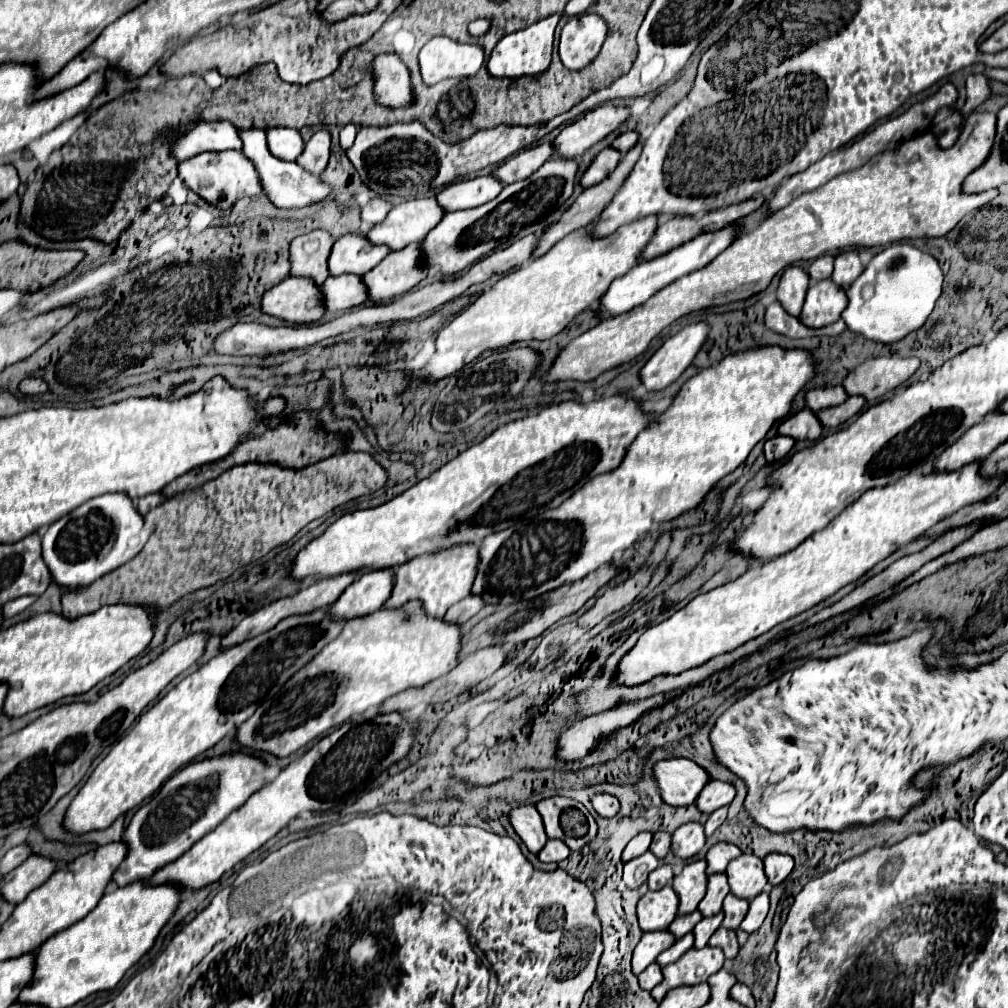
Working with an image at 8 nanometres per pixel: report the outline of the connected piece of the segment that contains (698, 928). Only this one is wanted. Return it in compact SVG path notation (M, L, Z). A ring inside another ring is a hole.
M722 912L710 916L710 918L702 918L696 926L694 926L694 936L696 936L696 942L694 942L694 948L704 948L708 944L708 938L720 928L722 924Z

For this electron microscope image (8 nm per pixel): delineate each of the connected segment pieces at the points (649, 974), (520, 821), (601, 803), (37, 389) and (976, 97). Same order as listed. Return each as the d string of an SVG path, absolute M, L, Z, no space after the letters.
M650 964L650 966L638 976L638 980L640 980L640 986L642 986L644 990L652 990L656 984L662 982L662 968L660 968L658 964Z
M524 804L510 810L510 824L522 842L528 846L530 852L538 854L540 848L546 844L548 836L542 826L542 816L536 812L534 804Z
M594 794L592 796L592 806L604 818L612 818L620 808L616 796L612 796L612 794Z
M24 378L20 382L20 392L24 394L42 394L48 390L48 384L46 380L40 380L40 378Z
M982 74L968 76L968 110L978 108L990 96L992 96L992 88L990 88L990 82L986 76L982 76Z

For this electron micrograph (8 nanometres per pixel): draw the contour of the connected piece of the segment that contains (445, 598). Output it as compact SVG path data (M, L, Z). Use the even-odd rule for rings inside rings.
M456 544L456 548L444 548L444 552L436 552L436 556L416 556L416 560L408 560L408 564L400 564L396 568L394 578L396 584L392 596L384 606L396 608L408 600L418 598L424 602L424 610L428 616L442 618L452 604L470 596L478 564L480 564L480 544Z

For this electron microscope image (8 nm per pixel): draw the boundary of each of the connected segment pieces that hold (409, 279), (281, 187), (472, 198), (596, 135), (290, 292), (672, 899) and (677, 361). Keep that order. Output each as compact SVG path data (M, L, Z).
M416 242L402 250L392 250L362 278L368 288L368 298L378 302L392 300L404 292L410 292L420 280L426 278L426 272L428 268L420 252L420 242Z
M254 130L252 132L240 132L238 136L242 140L242 154L254 162L256 170L260 172L260 182L264 184L264 194L280 208L300 208L300 206L308 206L312 202L318 202L322 198L326 198L330 194L328 184L324 184L318 176L304 172L296 162L284 162L276 156L272 156L272 152L268 150L266 144L266 134L264 130Z
M478 176L472 180L462 180L444 186L436 194L436 202L446 210L466 210L486 204L502 192L502 184L494 176Z
M604 104L586 112L576 122L568 124L552 142L554 156L558 158L578 158L592 144L608 136L620 122L628 118L630 110L622 106Z
M288 276L262 296L262 312L286 322L308 324L324 316L322 294L312 280Z
M668 884L662 890L646 892L638 902L638 920L644 932L666 930L678 912L678 896Z
M694 322L682 328L678 334L670 336L642 368L640 376L644 386L648 390L662 390L678 380L708 340L708 334L708 322Z

